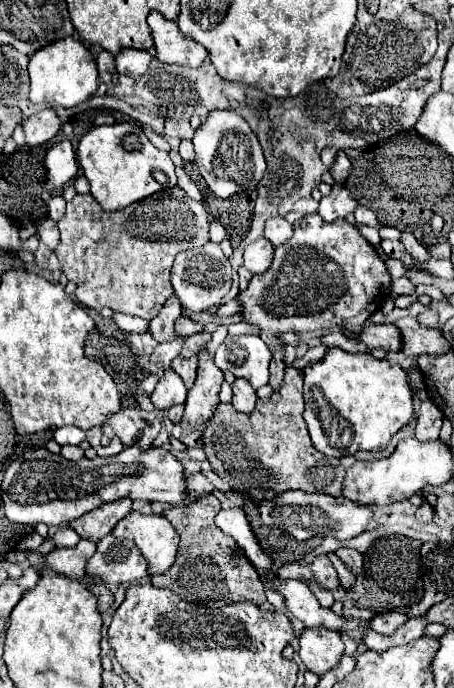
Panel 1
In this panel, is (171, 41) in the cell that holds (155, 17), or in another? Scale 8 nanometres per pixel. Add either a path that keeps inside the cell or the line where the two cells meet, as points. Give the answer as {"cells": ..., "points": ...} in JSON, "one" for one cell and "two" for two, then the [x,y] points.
{"cells":"one","points":[[161,30]]}

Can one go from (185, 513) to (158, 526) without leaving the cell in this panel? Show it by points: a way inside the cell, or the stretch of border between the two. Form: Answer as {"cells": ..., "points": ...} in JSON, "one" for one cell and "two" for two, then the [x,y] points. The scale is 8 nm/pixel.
{"cells":"two","points":[[151,577],[167,572],[174,565],[180,545],[180,535],[163,515]]}

